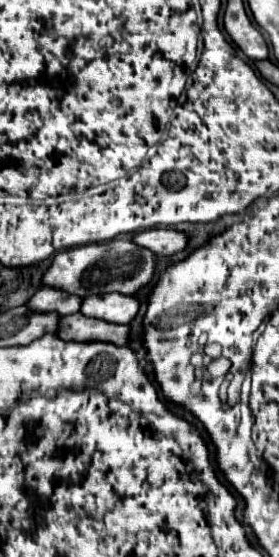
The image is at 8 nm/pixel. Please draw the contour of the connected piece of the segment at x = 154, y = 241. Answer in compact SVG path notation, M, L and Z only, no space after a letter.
M163 228L145 230L141 234L135 234L131 240L137 246L145 246L147 250L153 250L153 254L157 256L171 256L187 246L187 234L175 230L163 230Z

